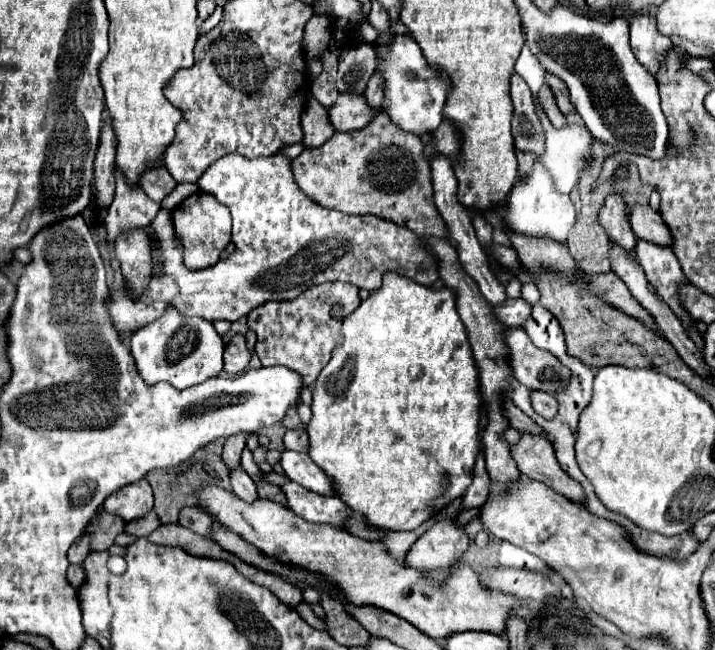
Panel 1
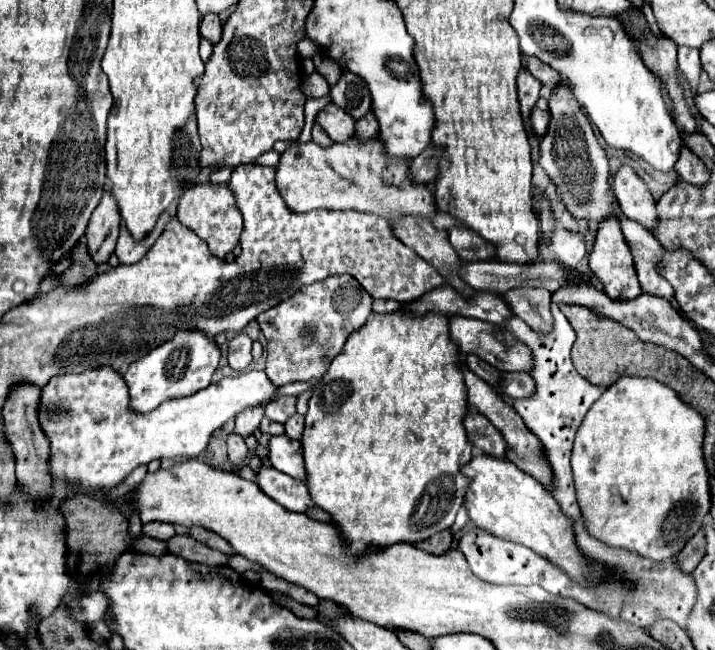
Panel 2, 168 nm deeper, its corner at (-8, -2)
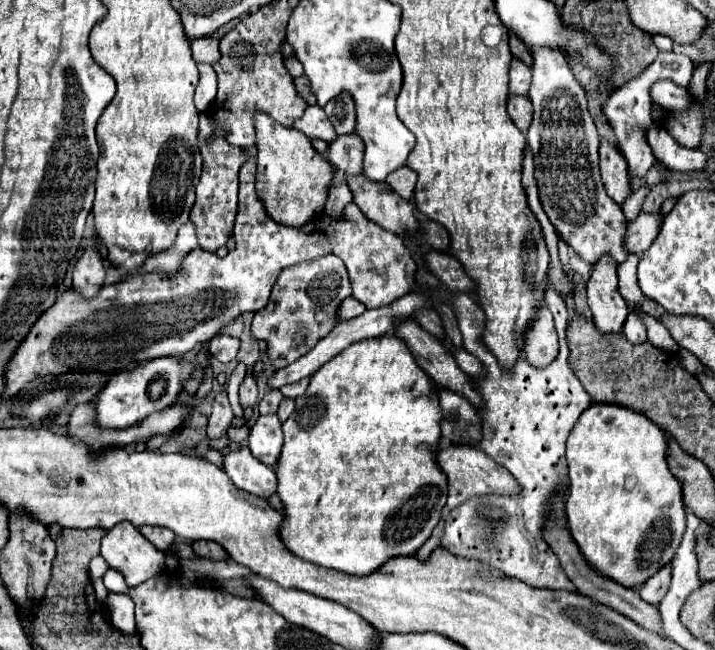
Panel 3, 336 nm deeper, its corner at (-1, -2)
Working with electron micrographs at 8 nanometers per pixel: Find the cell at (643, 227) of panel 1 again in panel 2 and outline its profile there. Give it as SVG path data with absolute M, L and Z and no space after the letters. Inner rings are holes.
M620 167L614 177L614 195L620 203L620 209L628 219L640 223L646 229L654 229L658 223L656 201L650 195L646 183L632 171L632 167Z

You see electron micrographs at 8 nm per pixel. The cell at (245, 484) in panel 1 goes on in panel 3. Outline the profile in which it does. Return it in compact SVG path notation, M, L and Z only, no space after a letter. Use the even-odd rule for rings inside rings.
M221 389L219 393L215 393L215 399L213 399L213 413L211 413L209 425L207 425L209 439L223 437L231 425L231 419L233 419L233 413L231 413L231 405L227 401L227 393Z

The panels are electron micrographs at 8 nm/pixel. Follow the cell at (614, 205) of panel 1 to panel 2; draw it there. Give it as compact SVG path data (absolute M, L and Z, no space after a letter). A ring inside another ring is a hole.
M604 219L604 223L598 227L596 243L594 243L594 249L592 249L588 261L590 261L592 273L604 283L604 291L612 299L626 301L626 299L634 299L642 293L640 283L638 283L638 275L634 269L632 251L628 251L628 243L624 243L624 235L622 235L620 223L616 223L616 219Z

